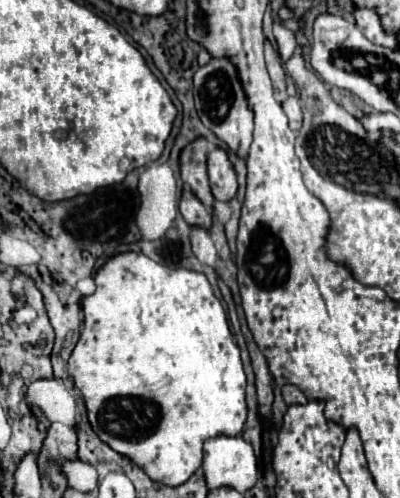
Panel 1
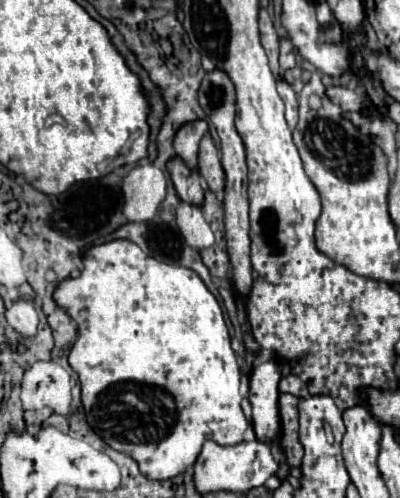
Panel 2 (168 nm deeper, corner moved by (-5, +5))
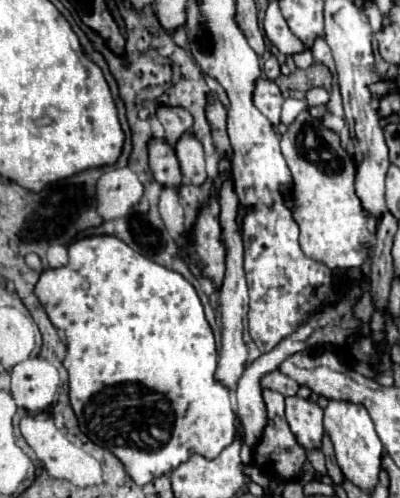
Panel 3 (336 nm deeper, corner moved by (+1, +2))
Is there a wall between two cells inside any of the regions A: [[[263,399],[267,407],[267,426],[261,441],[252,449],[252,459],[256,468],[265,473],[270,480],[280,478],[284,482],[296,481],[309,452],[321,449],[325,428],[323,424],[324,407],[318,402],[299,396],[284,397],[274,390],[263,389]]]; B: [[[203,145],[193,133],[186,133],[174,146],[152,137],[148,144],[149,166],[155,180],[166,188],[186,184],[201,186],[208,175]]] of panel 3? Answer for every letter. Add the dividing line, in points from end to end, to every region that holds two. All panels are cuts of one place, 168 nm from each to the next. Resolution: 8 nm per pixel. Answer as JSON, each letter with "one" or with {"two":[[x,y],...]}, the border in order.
{"A":{"two":[[285,397],[285,419],[296,441],[307,453]]},"B":{"two":[[174,147],[173,149],[184,182]]}}

